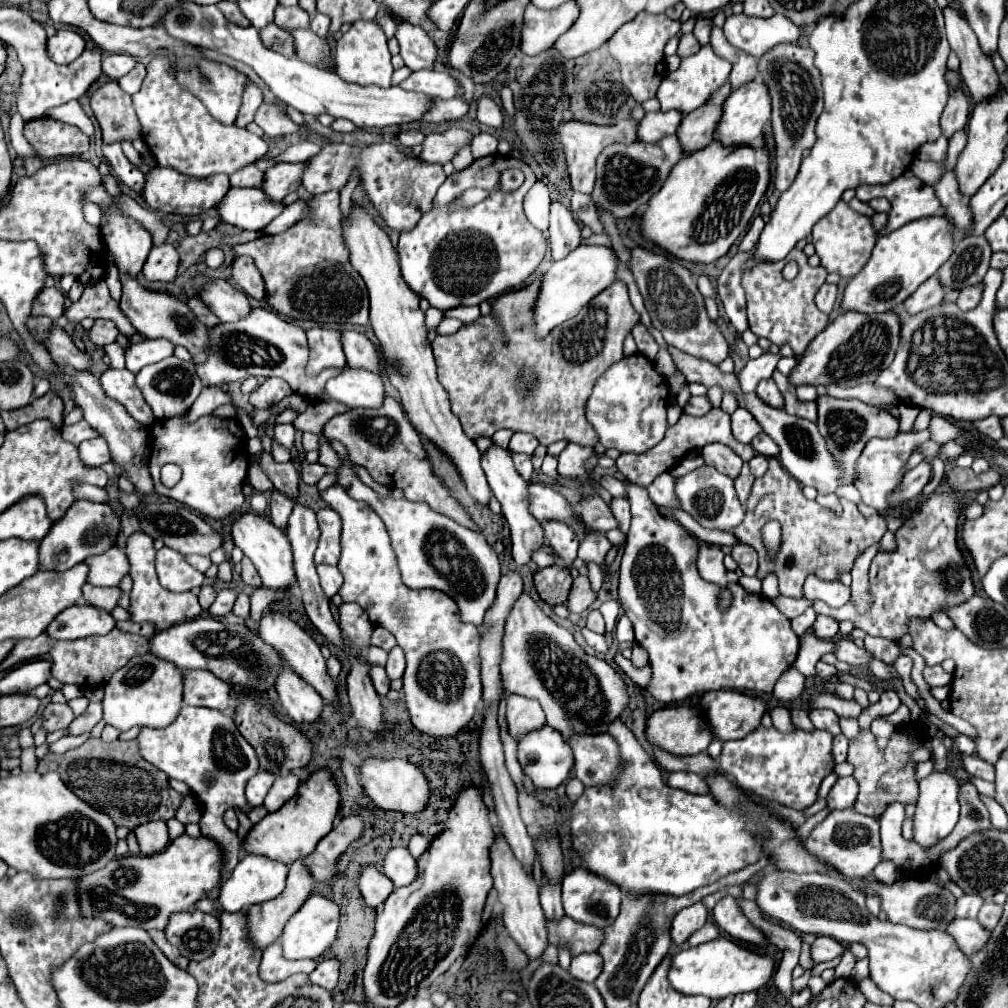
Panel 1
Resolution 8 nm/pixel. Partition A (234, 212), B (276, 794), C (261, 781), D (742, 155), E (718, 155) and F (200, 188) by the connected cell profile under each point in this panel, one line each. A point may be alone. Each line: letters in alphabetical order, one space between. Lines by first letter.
A
B
C
D E
F

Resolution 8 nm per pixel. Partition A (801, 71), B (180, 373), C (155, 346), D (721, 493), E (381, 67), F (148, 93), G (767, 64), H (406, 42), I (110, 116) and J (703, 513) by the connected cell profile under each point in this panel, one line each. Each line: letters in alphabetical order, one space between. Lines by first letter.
A G
B
C
D J
E
F
H
I

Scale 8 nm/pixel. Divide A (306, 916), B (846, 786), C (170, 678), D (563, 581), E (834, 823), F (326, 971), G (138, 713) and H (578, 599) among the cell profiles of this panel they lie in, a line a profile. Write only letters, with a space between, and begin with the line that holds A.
A
B
C G
D
E
F
H

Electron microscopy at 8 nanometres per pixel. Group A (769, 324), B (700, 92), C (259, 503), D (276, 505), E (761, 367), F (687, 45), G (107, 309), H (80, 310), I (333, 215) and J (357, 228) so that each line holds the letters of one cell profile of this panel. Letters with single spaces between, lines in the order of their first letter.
A
B
C
D
E
F
G H
I
J

